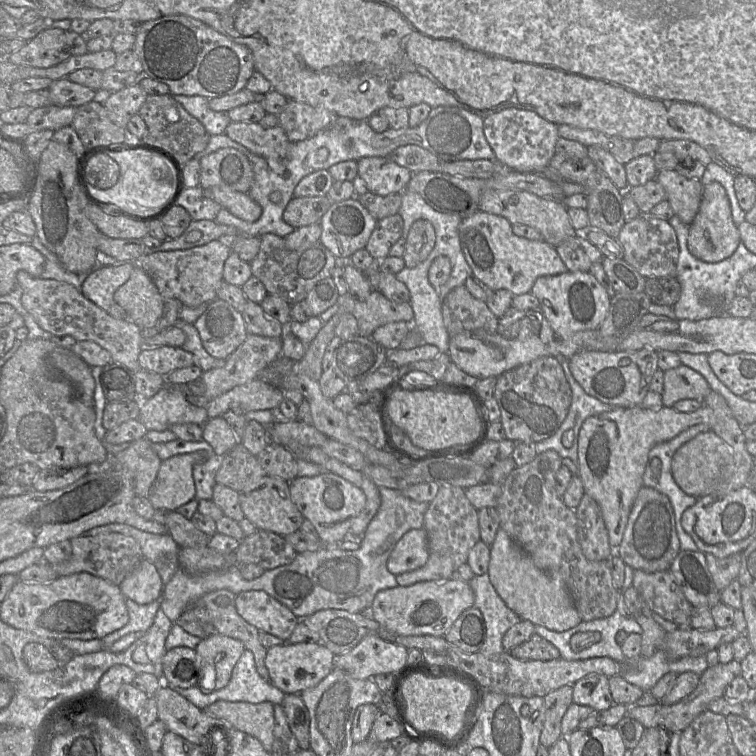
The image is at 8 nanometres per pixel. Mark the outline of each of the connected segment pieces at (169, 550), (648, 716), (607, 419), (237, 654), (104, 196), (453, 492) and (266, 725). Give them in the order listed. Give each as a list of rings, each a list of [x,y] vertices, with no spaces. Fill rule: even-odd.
[[[110,523],[92,528],[82,535],[93,536],[101,533],[117,532],[134,538],[141,547],[144,559],[152,563],[165,586],[180,568],[178,552],[180,547],[169,533],[154,534],[139,530],[125,523]]]
[[[735,660],[726,664],[709,666],[701,675],[697,688],[679,703],[664,705],[656,703],[651,706],[628,706],[627,716],[640,722],[646,729],[662,727],[670,734],[678,734],[683,731],[701,713],[707,711],[707,706],[712,701],[723,698],[726,687],[738,676],[741,676],[741,664]]]
[[[642,405],[616,407],[584,421],[577,439],[578,475],[584,492],[600,508],[610,545],[614,549],[622,542],[633,503],[644,486],[643,475],[649,462],[649,451],[656,444],[674,438],[693,425],[703,423],[712,426],[716,422],[716,413],[707,406],[687,413],[672,407],[650,409]]]
[[[212,634],[202,638],[195,648],[202,669],[198,687],[205,692],[224,688],[245,650],[241,641],[225,635]]]
[[[147,151],[106,152],[120,169],[118,182],[109,189],[98,189],[88,186],[90,194],[106,205],[121,206],[125,204],[139,210],[141,216],[145,213],[159,213],[174,201],[179,191],[179,180],[176,169],[164,158]]]
[[[440,485],[436,497],[428,504],[423,528],[428,540],[428,560],[416,570],[396,575],[398,586],[451,579],[453,572],[462,564],[467,563],[470,550],[480,540],[478,510],[466,497],[465,489],[459,486]]]
[[[220,700],[203,711],[209,716],[229,721],[237,730],[259,740],[267,751],[274,752],[275,717],[271,702],[253,704]]]

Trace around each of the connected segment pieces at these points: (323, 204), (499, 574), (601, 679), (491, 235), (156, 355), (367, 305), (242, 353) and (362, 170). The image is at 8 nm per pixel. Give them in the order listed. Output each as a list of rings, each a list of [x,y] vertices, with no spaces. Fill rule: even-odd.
[[[328,196],[293,197],[284,210],[283,220],[293,228],[320,223],[333,203]]]
[[[502,528],[498,529],[496,538],[490,545],[487,574],[499,596],[521,620],[529,620],[557,632],[567,631],[582,621],[562,578],[539,569]]]
[[[589,674],[573,684],[573,702],[589,706],[601,712],[613,704],[609,686],[609,677],[601,674]]]
[[[477,211],[462,219],[459,238],[464,257],[473,276],[494,292],[506,289],[513,296],[531,293],[537,278],[554,276],[568,271],[555,247],[544,240],[529,240],[514,234],[512,224],[504,217]]]
[[[143,347],[138,361],[142,369],[165,377],[176,369],[194,365],[194,355],[181,347]]]
[[[373,289],[364,301],[353,298],[349,293],[340,295],[337,302],[320,315],[321,320],[328,320],[335,314],[352,314],[358,326],[358,335],[371,337],[380,326],[392,322],[411,323],[414,319],[413,309],[409,303],[395,303],[381,292]]]
[[[248,334],[244,342],[215,369],[210,369],[202,373],[201,378],[205,386],[204,395],[196,401],[199,407],[206,405],[221,394],[243,385],[260,377],[260,372],[264,370],[277,357],[282,355],[281,338],[269,338]]]
[[[364,157],[357,161],[360,188],[376,195],[401,194],[412,173],[388,157]]]

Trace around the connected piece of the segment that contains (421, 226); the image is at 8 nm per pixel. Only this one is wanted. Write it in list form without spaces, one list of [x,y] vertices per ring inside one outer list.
[[[424,219],[415,221],[405,241],[405,252],[402,257],[405,266],[413,268],[423,262],[432,251],[435,240],[435,229],[431,222]]]

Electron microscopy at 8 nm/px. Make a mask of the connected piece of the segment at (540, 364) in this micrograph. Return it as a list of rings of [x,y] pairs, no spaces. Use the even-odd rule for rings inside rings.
[[[543,356],[497,377],[494,398],[500,407],[500,422],[507,439],[537,443],[557,432],[571,405],[571,388],[561,359]]]

